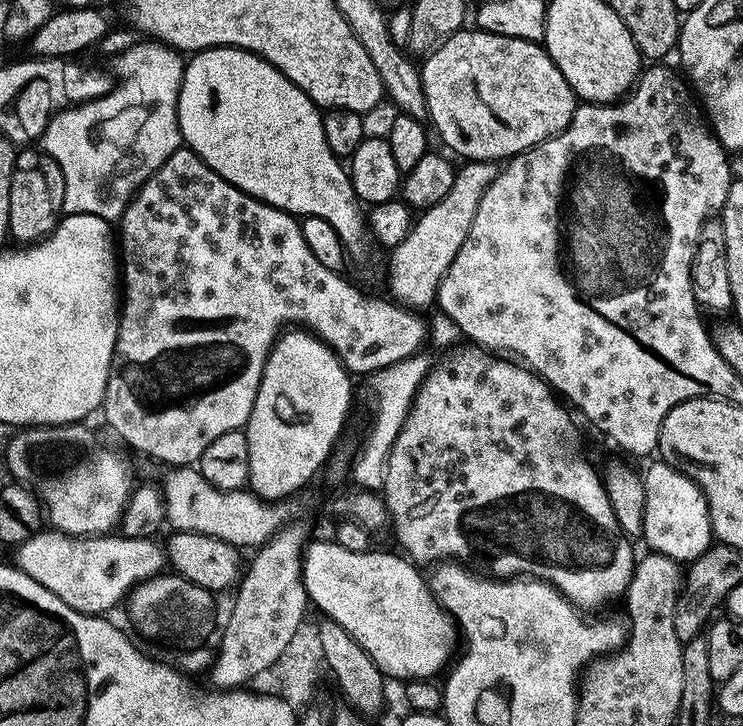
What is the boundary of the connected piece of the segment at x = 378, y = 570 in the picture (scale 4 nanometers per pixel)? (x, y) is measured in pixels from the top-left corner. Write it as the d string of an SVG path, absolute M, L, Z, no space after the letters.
M335 542L309 543L304 554L309 601L315 607L317 604L329 621L346 630L389 681L432 680L457 655L458 625L433 596L429 581L420 572L403 555L355 552Z

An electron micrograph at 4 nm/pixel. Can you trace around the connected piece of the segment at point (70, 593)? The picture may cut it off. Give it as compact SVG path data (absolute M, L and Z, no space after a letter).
M44 530L32 536L19 546L20 561L18 567L34 582L46 586L50 594L62 598L66 606L78 610L87 616L107 617L120 603L129 599L130 593L140 585L161 575L166 568L166 552L155 544L155 539L125 539L120 534L106 536L67 536L65 532Z

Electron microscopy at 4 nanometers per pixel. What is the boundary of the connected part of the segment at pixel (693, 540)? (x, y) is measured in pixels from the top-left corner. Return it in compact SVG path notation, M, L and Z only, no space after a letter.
M652 464L642 477L646 494L643 541L657 555L670 557L681 564L694 563L714 544L706 496L683 470L671 464Z

